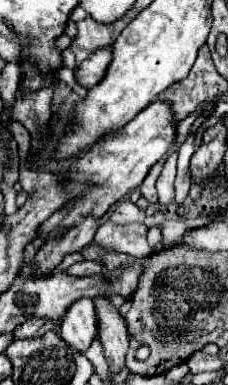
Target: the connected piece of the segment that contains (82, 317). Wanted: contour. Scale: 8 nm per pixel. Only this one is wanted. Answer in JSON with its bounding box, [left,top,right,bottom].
[58,298,98,352]

